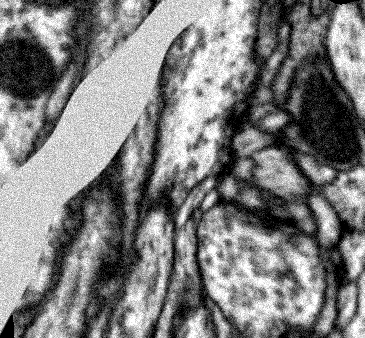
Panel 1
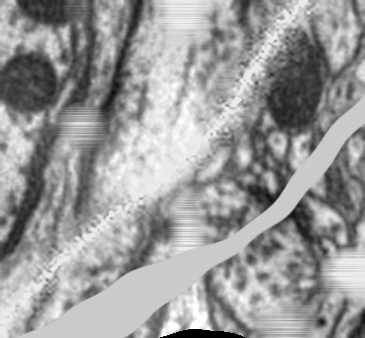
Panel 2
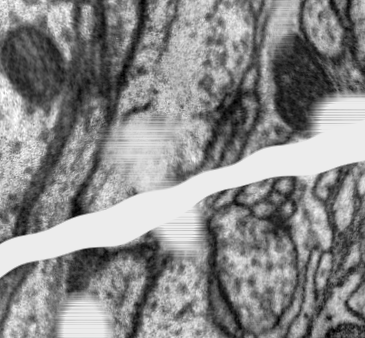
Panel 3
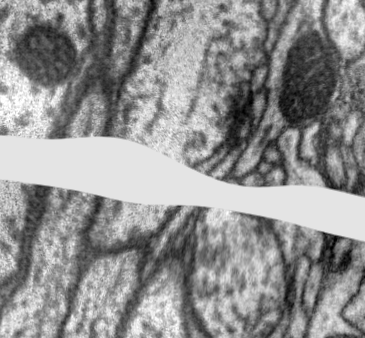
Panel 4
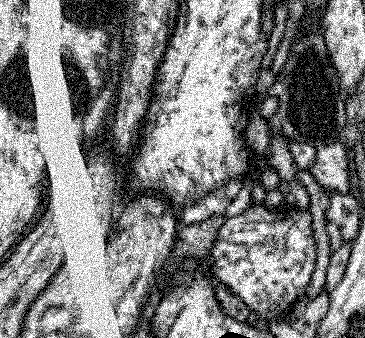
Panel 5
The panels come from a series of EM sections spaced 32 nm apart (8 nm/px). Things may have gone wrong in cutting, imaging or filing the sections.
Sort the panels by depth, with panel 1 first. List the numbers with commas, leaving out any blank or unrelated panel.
1, 5, 2, 4, 3

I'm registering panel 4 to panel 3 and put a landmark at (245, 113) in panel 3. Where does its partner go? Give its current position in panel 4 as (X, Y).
(253, 117)

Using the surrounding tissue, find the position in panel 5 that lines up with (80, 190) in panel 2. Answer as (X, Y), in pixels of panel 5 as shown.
(115, 187)

